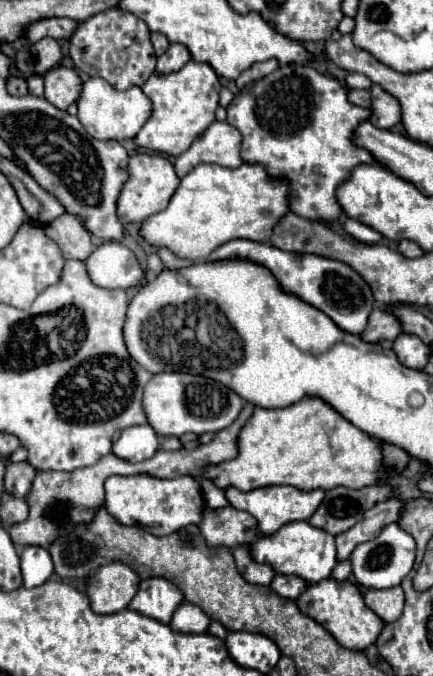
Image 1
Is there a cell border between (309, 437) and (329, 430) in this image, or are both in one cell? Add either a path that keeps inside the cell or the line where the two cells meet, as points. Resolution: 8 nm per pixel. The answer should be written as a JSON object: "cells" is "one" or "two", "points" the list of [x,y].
{"cells":"one","points":[[319,425]]}

